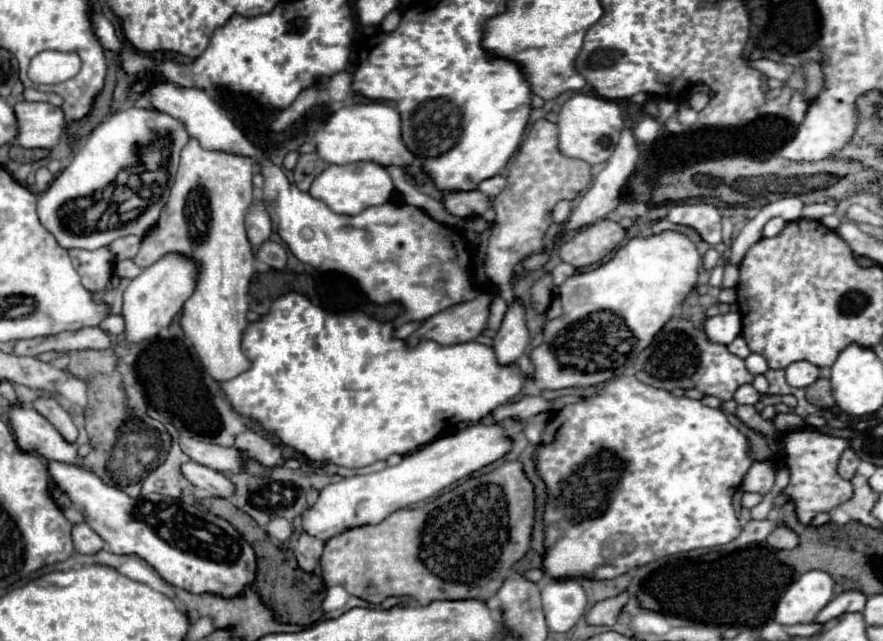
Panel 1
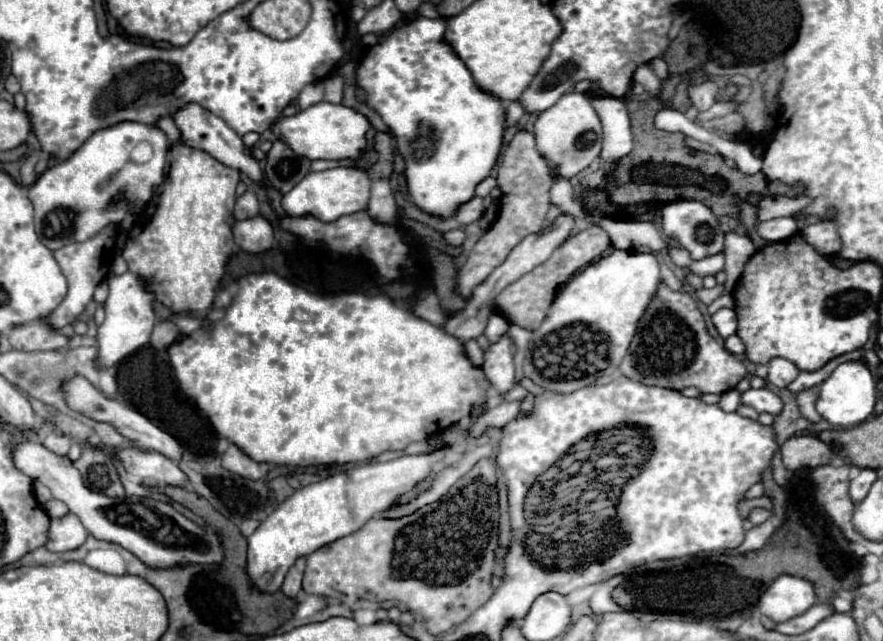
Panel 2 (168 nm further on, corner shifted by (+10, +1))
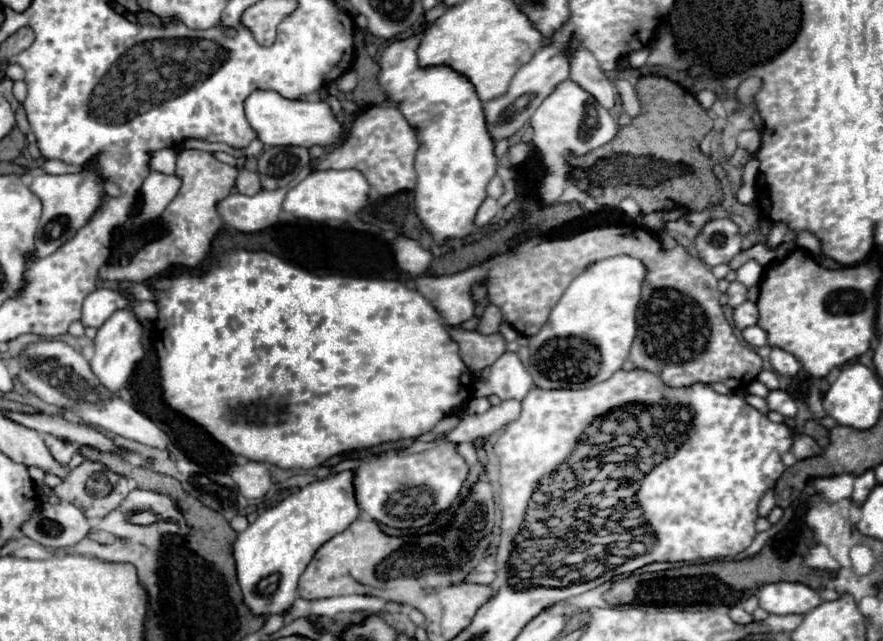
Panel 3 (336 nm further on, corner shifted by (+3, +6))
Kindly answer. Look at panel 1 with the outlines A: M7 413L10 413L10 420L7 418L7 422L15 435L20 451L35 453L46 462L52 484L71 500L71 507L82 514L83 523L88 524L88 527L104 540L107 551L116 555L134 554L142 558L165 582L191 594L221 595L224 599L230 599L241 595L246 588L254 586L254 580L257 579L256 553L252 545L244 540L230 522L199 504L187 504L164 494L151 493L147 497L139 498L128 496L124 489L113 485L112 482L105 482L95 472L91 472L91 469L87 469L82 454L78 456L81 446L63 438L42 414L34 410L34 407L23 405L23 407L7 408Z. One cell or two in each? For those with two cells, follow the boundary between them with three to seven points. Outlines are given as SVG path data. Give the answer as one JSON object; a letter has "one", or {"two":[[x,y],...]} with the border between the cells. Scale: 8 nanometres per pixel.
{"A":{"two":[[46,462],[54,460],[72,465],[82,465],[86,468]]}}

